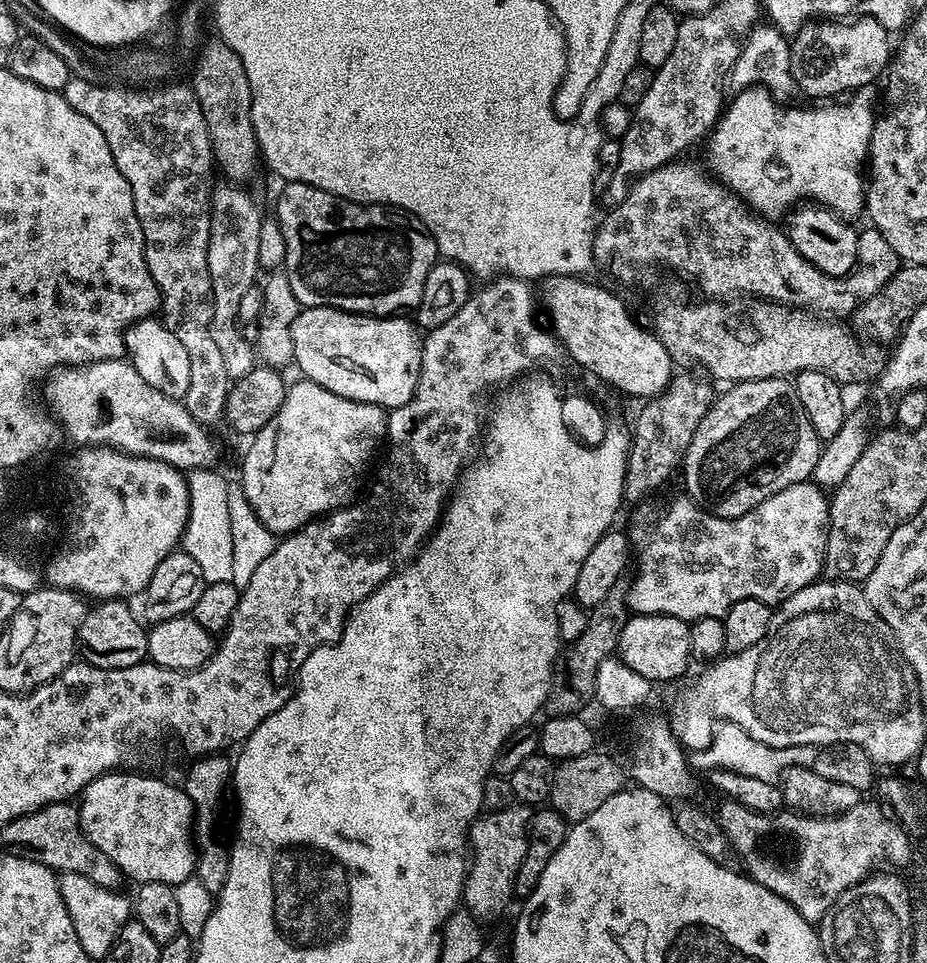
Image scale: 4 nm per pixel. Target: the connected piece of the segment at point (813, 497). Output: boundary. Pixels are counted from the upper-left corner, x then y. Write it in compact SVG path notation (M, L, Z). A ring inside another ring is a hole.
M805 482L778 490L778 494L733 520L705 512L687 494L674 497L653 520L647 520L640 512L634 513L630 540L635 551L636 548L640 551L640 565L628 585L629 609L637 616L673 616L691 622L707 616L723 617L742 598L754 598L770 606L783 605L795 592L821 579L828 541L829 503L824 488L815 482Z

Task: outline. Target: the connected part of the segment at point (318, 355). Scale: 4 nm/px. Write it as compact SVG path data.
M301 307L294 326L290 326L295 367L304 371L303 379L313 380L342 398L376 404L385 410L406 406L418 386L424 342L421 329L402 317Z

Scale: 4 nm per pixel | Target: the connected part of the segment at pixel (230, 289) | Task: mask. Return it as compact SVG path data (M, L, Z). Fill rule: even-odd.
M232 182L217 183L212 189L212 202L210 211L212 221L210 222L210 242L208 243L208 253L206 254L206 262L210 270L210 286L212 287L212 321L210 322L210 334L214 337L214 343L218 346L219 353L226 365L226 374L229 381L235 382L241 380L246 374L250 374L250 370L257 367L258 357L254 351L254 344L251 339L248 340L243 336L242 325L238 318L238 302L242 302L242 298L246 294L246 290L250 290L252 284L257 283L258 277L261 275L262 269L258 262L258 230L260 229L260 221L262 213L256 205L256 200L247 192L247 187L237 186Z

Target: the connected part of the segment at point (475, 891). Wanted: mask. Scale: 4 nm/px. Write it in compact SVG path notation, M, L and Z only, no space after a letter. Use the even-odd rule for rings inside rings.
M509 806L485 811L476 817L470 833L470 867L462 897L463 907L476 920L485 922L502 915L504 907L514 900L514 882L526 854L532 813L533 809L528 806Z

